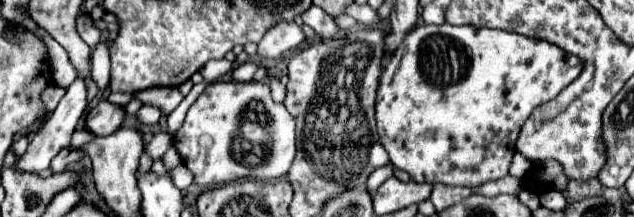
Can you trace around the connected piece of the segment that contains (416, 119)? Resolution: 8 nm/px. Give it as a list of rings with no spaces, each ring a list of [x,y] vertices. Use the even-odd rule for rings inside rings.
[[[448,23],[442,25],[416,25],[410,29],[410,33],[404,37],[404,41],[398,45],[398,49],[388,57],[388,63],[384,65],[384,71],[380,75],[380,85],[378,85],[378,97],[376,97],[376,127],[378,127],[378,137],[382,147],[390,155],[390,163],[396,169],[402,169],[410,175],[412,181],[416,183],[442,183],[442,185],[460,185],[460,187],[474,187],[482,185],[486,181],[500,179],[508,175],[508,167],[514,155],[514,143],[516,137],[524,125],[524,121],[530,117],[532,109],[554,99],[566,85],[570,85],[582,71],[582,61],[566,51],[562,51],[556,45],[550,45],[548,41],[540,39],[530,39],[522,37],[516,33],[508,31],[498,31],[498,29],[476,29],[476,27],[454,27]]]

